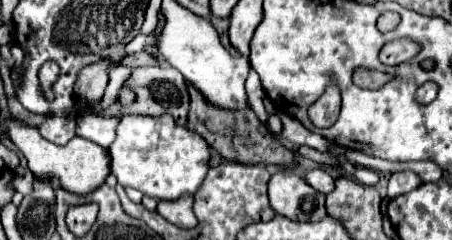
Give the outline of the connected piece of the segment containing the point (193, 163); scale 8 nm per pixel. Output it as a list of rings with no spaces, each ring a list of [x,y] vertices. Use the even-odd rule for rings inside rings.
[[[122,116],[116,128],[116,140],[108,148],[110,152],[110,168],[112,174],[118,178],[118,184],[130,186],[140,190],[146,196],[152,196],[156,200],[176,200],[182,194],[196,194],[198,186],[202,184],[206,172],[208,172],[208,158],[210,158],[210,148],[200,136],[192,136],[184,126],[178,126],[172,116],[160,116],[160,118],[150,118],[150,116]]]

